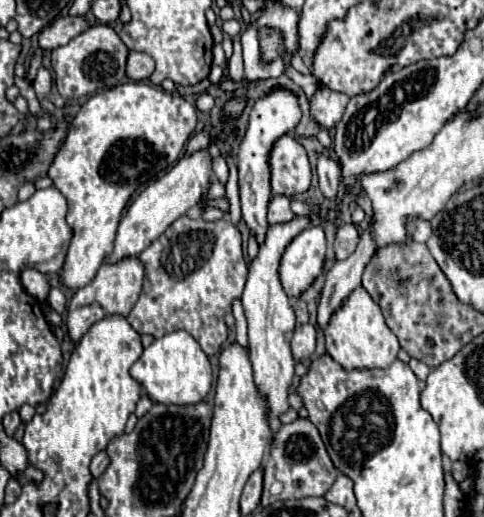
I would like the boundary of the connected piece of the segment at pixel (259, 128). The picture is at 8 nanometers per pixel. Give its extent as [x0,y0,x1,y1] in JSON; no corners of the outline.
[239,91,301,245]

